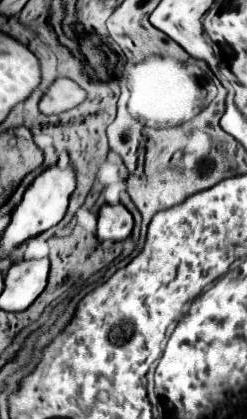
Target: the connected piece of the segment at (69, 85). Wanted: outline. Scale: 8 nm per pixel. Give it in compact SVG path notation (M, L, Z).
M57 78L47 92L41 96L39 100L39 110L43 114L61 114L65 110L75 108L77 104L81 104L85 100L85 92L83 88L79 88L79 84L75 84L69 78Z

